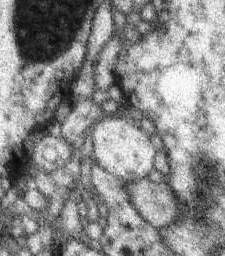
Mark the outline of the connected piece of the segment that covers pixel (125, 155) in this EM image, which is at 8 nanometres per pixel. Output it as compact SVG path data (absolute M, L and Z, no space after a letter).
M104 116L87 132L85 141L100 168L124 182L136 182L148 177L153 168L157 148L150 134L120 116Z

